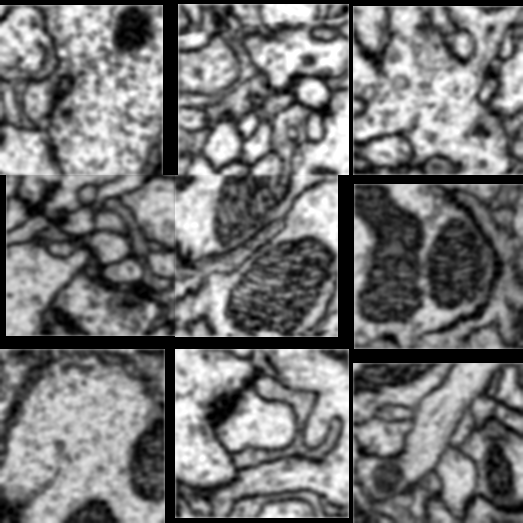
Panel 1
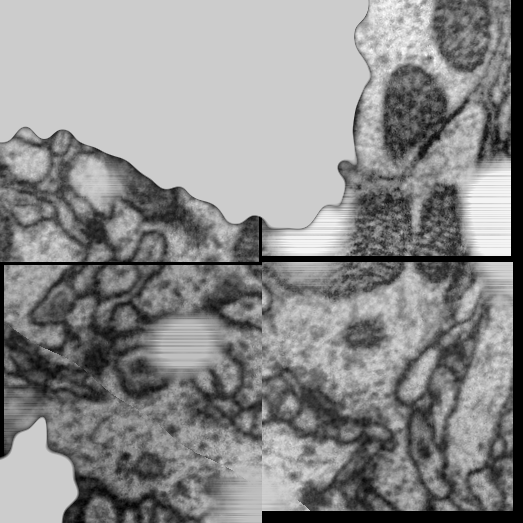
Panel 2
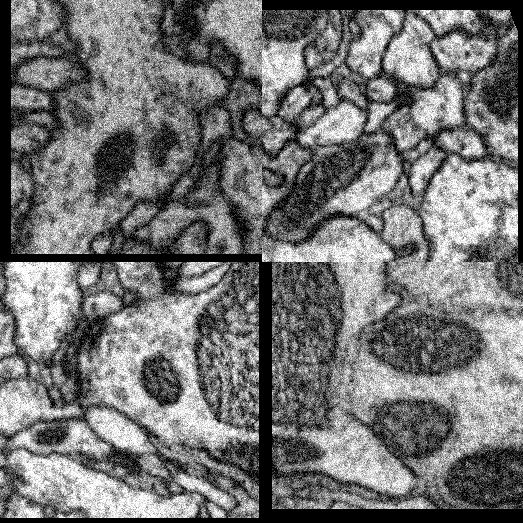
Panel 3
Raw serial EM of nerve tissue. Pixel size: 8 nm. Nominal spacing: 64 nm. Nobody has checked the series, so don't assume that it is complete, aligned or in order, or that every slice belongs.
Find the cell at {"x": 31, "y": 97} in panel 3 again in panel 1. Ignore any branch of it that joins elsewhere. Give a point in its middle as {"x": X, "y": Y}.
{"x": 235, "y": 174}

